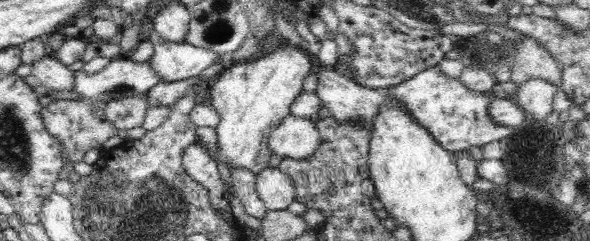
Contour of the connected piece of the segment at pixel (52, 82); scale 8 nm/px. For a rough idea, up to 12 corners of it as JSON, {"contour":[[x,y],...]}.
{"contour":[[54,54],[31,64],[31,75],[55,91],[71,91],[74,71]]}

